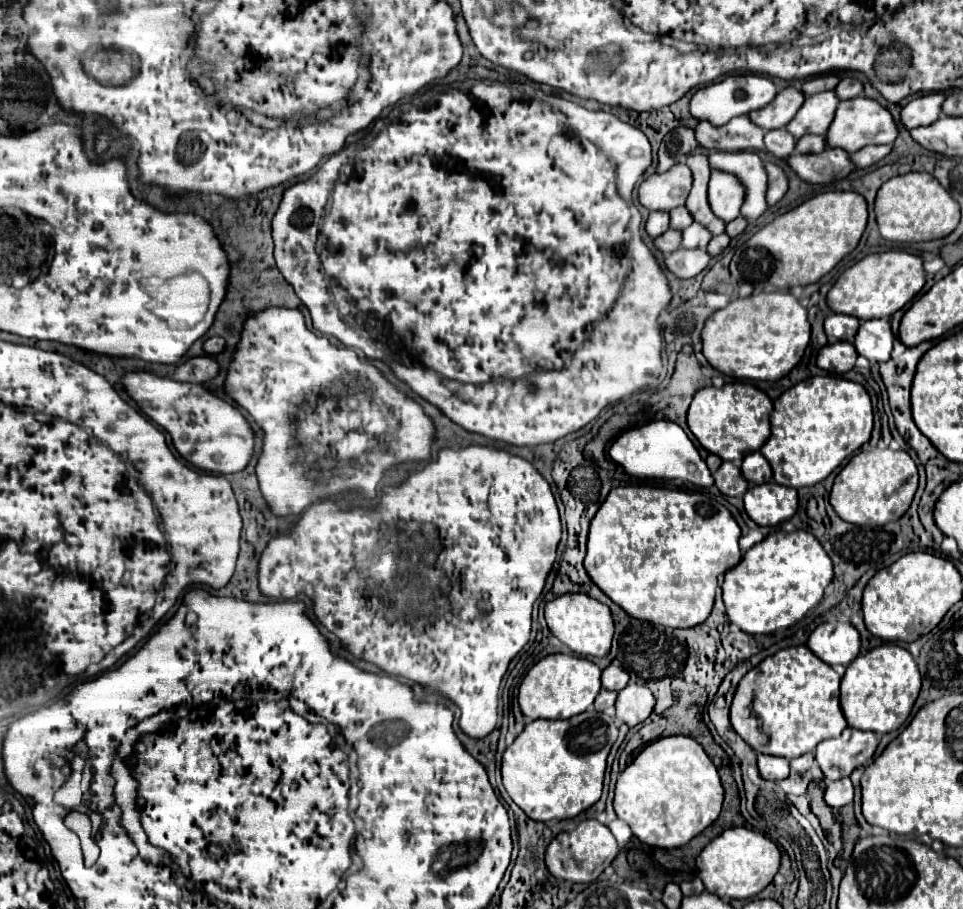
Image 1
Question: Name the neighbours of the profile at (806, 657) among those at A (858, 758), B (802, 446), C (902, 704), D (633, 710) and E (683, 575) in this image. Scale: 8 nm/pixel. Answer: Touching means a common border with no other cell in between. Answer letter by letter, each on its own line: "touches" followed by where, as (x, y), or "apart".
A: touches (828, 739)
B: apart
C: touches (841, 704)
D: apart
E: apart

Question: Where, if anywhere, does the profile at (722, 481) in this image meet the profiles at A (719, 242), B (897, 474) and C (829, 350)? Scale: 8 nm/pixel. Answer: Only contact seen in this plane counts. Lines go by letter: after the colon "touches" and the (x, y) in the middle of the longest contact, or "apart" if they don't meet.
A: apart
B: apart
C: apart

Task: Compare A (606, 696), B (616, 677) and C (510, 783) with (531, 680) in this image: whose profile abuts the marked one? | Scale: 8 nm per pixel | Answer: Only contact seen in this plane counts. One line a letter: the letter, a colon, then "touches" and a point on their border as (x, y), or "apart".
A: touches (596, 697)
B: touches (600, 680)
C: touches (561, 718)

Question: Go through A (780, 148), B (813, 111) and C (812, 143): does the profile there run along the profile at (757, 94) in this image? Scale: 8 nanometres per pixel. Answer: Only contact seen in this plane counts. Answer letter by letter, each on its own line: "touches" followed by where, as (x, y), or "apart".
A: apart
B: apart
C: apart

